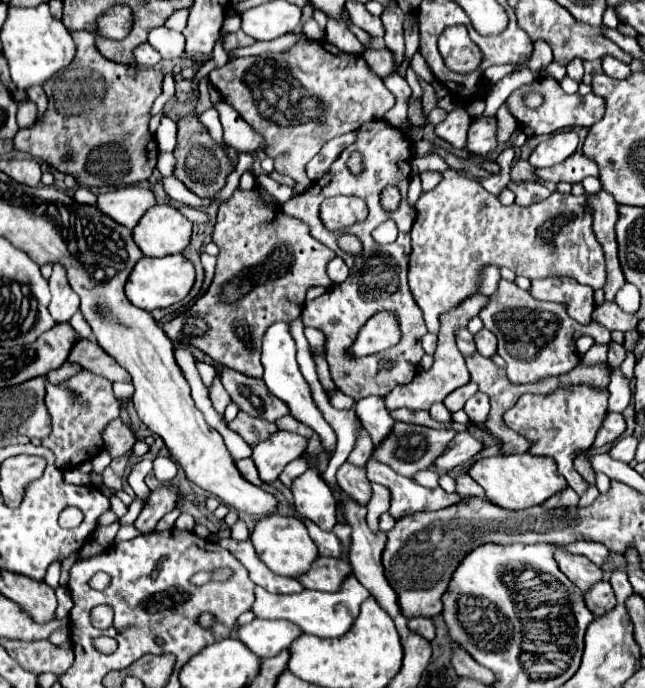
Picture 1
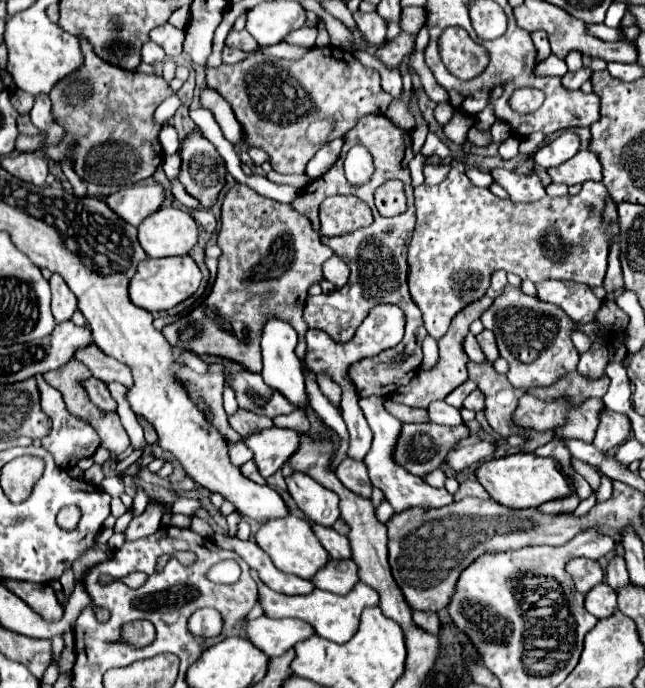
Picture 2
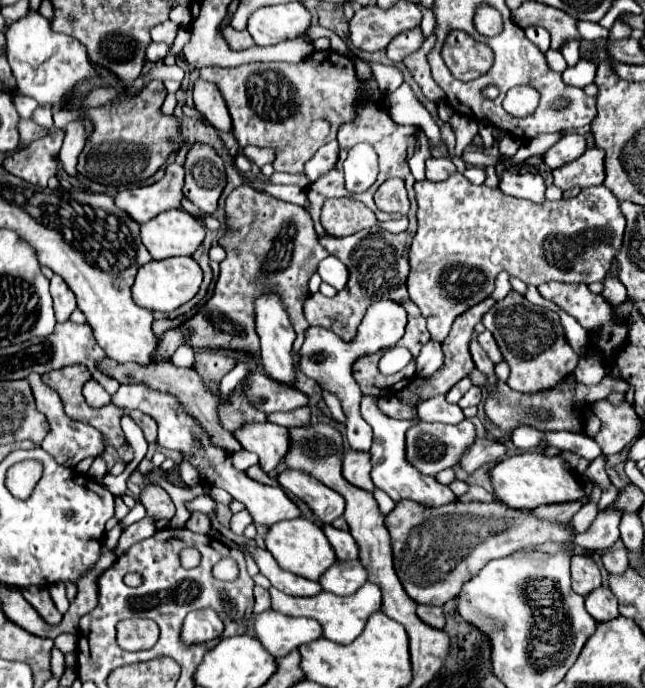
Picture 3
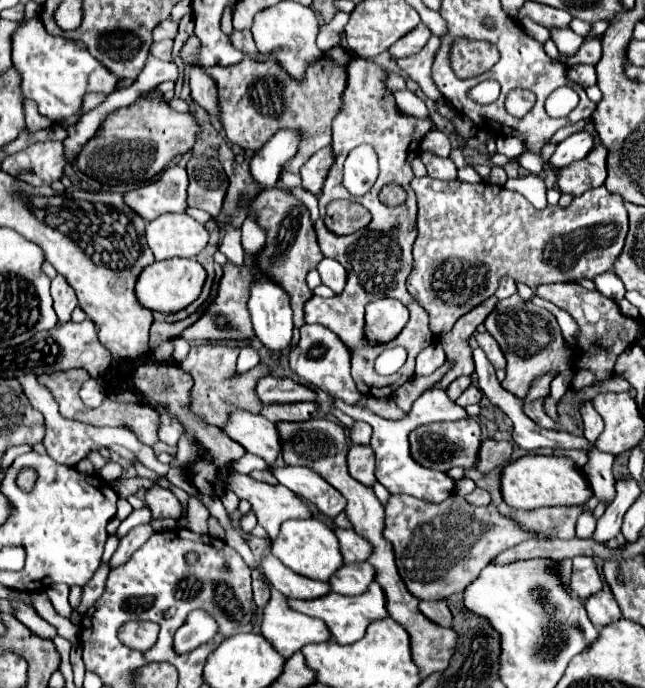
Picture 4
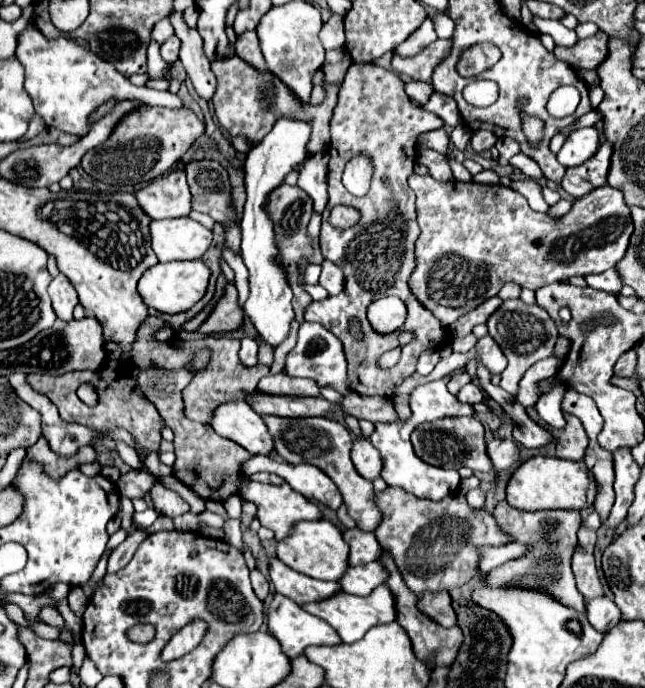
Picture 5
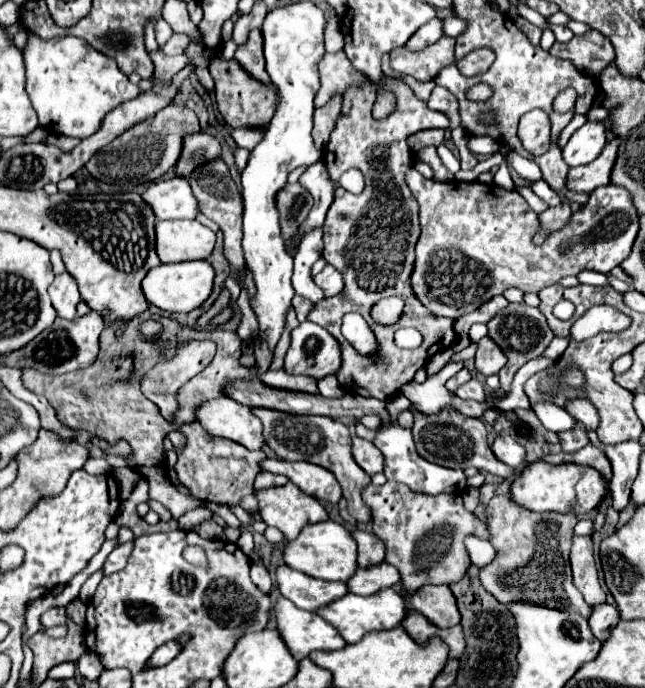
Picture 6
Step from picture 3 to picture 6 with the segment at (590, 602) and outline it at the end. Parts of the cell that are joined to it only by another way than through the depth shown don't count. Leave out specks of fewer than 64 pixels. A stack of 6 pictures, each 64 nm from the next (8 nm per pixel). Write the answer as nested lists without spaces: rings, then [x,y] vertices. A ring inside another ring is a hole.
[[[600,604],[600,606],[594,606],[594,608],[592,608],[592,616],[590,616],[588,624],[590,624],[592,634],[594,634],[600,642],[606,642],[610,630],[618,624],[618,620],[620,620],[620,614],[618,614],[618,610],[616,610],[614,606],[610,606],[610,604]]]

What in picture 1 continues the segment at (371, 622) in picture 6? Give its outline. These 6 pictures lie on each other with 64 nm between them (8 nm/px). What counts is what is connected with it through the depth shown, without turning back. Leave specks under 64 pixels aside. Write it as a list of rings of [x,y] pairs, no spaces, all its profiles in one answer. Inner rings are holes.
[[[354,576],[348,578],[348,582],[344,582],[344,590],[340,590],[340,594],[304,590],[300,594],[284,596],[284,594],[272,594],[272,592],[264,590],[262,586],[256,586],[256,602],[252,606],[252,612],[256,612],[258,618],[292,620],[306,634],[314,634],[320,638],[342,638],[352,628],[356,616],[360,614],[360,604],[366,598],[370,598],[370,592]]]

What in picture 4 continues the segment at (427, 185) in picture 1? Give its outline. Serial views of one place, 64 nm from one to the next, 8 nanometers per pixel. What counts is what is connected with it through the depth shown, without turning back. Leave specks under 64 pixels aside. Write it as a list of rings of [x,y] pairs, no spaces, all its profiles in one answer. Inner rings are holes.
[[[422,152],[420,154],[424,166],[428,168],[428,176],[436,180],[454,180],[456,178],[456,166],[450,158],[440,158],[432,152]]]

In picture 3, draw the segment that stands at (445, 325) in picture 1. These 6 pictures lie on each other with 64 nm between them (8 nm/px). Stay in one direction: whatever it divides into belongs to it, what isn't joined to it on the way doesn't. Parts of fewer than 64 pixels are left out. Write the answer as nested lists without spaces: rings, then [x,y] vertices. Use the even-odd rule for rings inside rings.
[[[486,298],[484,302],[472,306],[472,310],[466,310],[464,314],[460,314],[460,318],[456,318],[448,338],[442,342],[444,366],[430,376],[430,382],[418,388],[420,398],[430,398],[432,394],[446,394],[450,386],[454,386],[458,380],[472,372],[474,362],[468,348],[470,338],[474,334],[474,326],[494,306],[494,302],[494,298]]]

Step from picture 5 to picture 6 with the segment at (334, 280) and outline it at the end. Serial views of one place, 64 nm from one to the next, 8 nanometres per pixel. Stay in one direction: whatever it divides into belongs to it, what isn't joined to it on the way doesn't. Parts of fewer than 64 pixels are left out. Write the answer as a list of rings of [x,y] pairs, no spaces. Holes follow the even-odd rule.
[[[326,266],[320,274],[316,274],[314,284],[324,290],[324,296],[336,296],[342,290],[342,274],[334,266]]]

